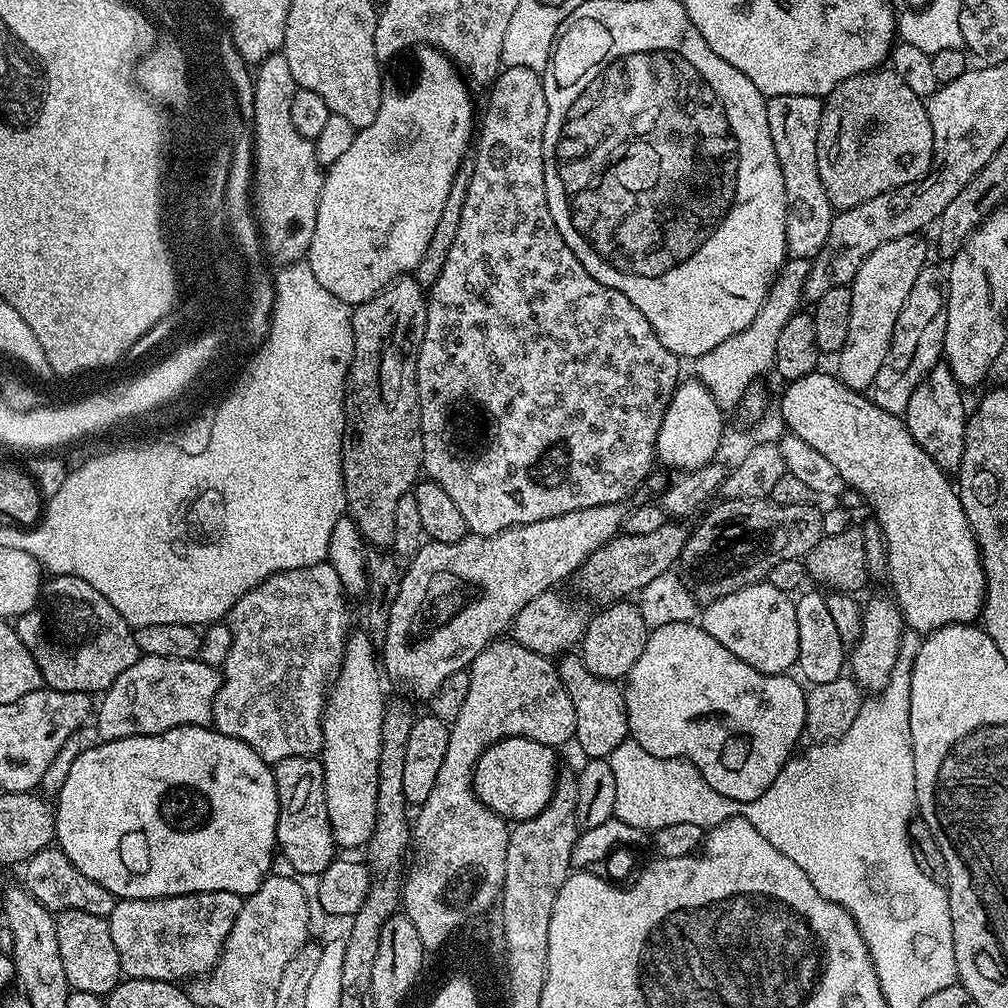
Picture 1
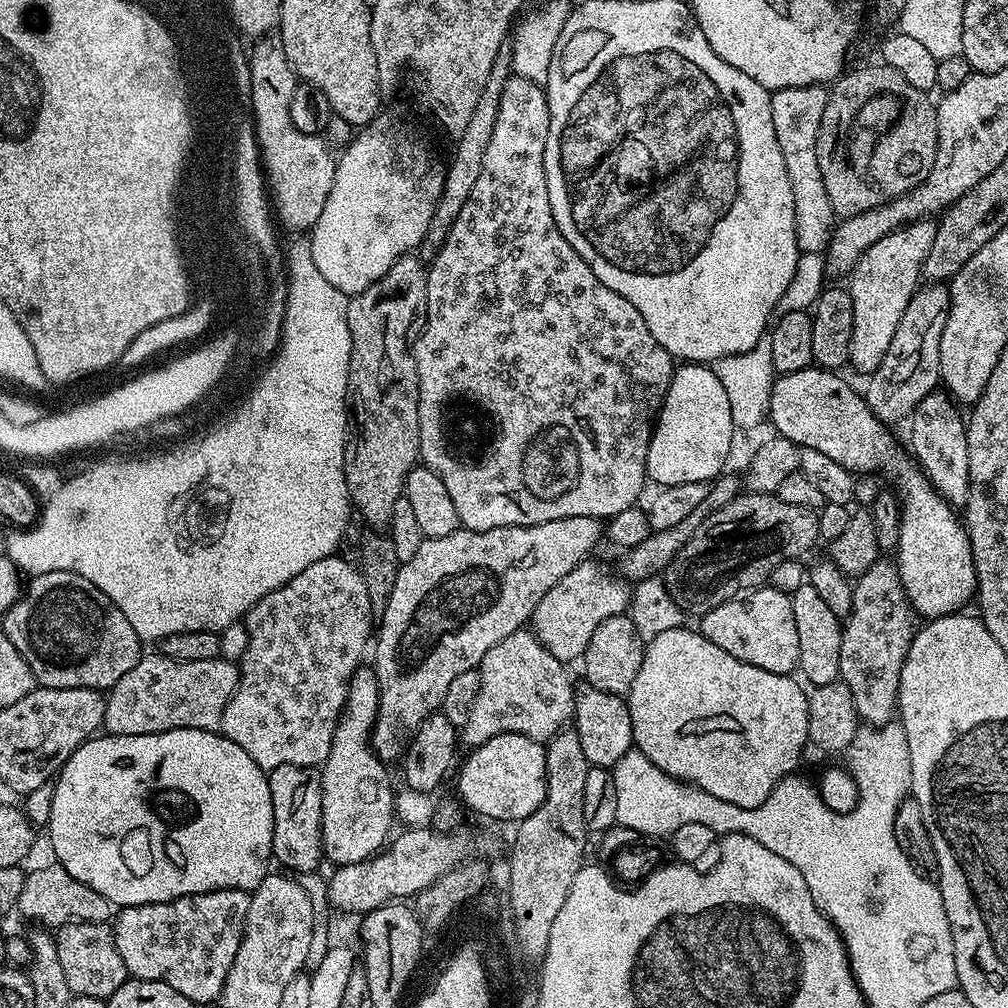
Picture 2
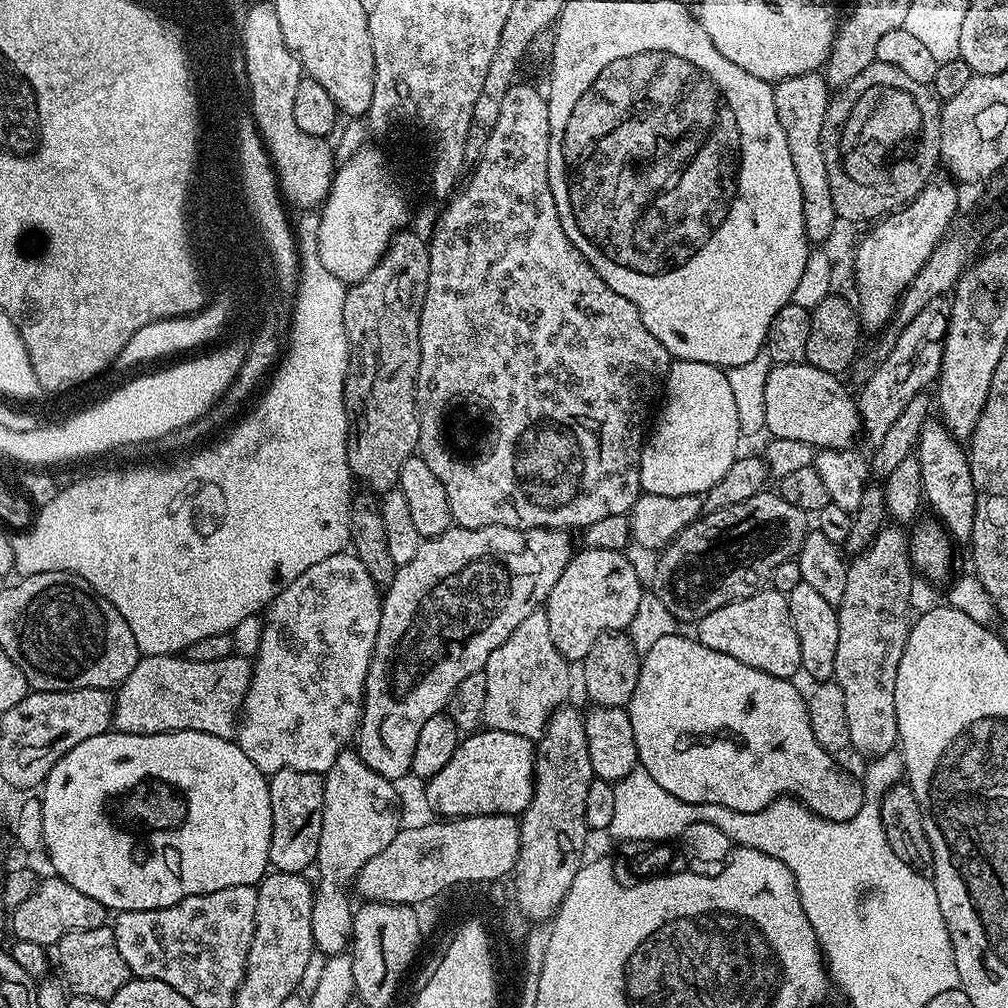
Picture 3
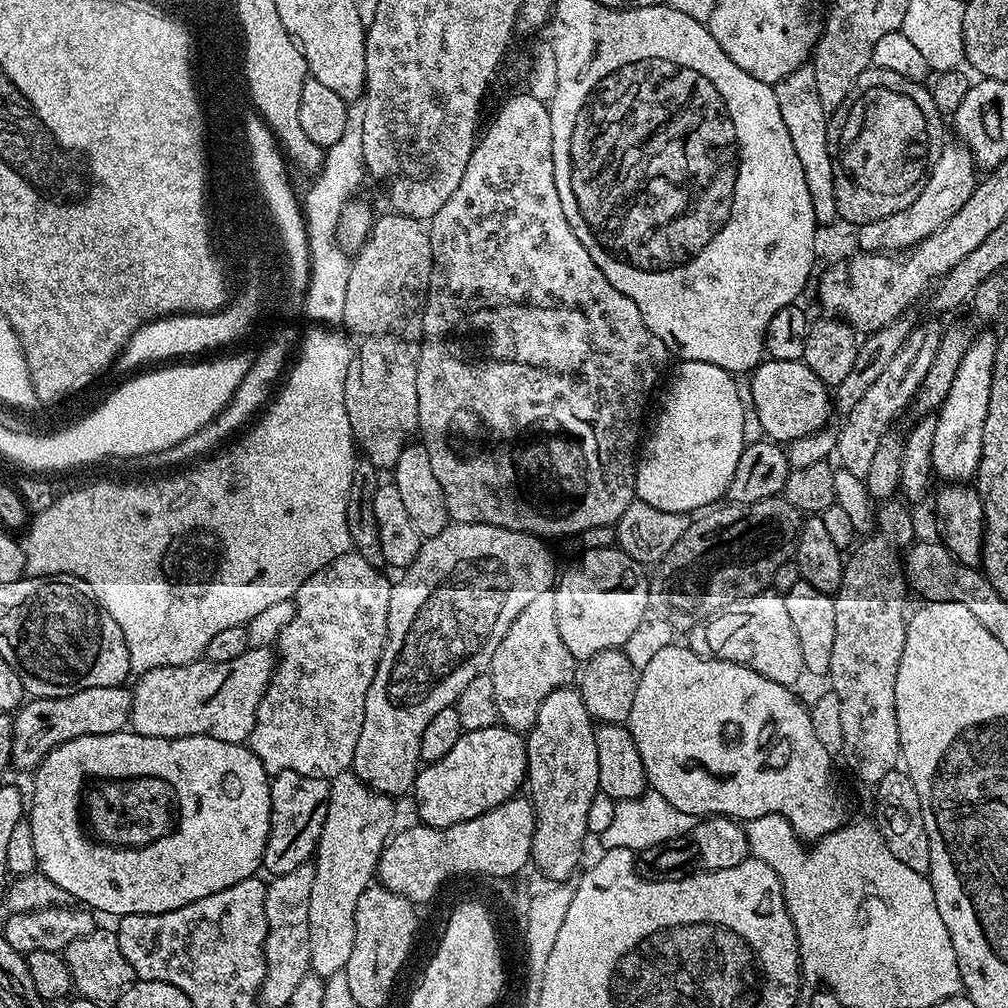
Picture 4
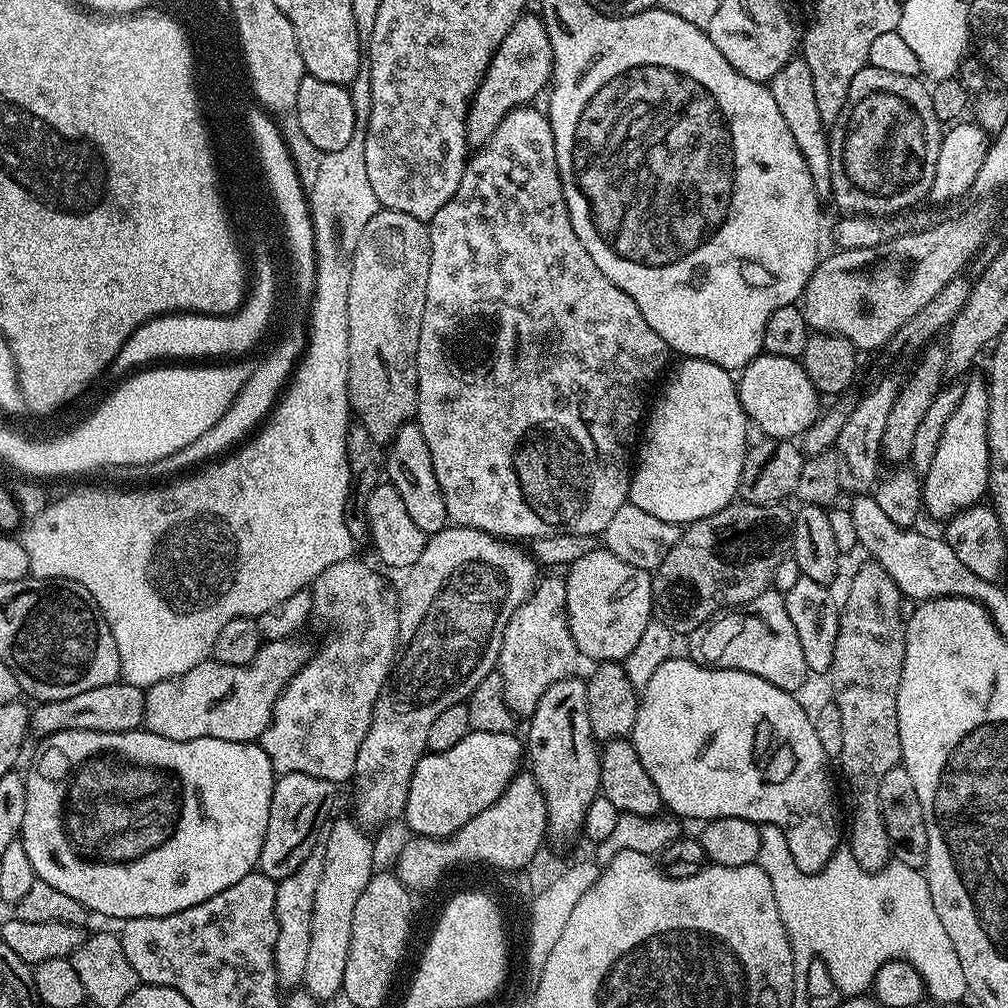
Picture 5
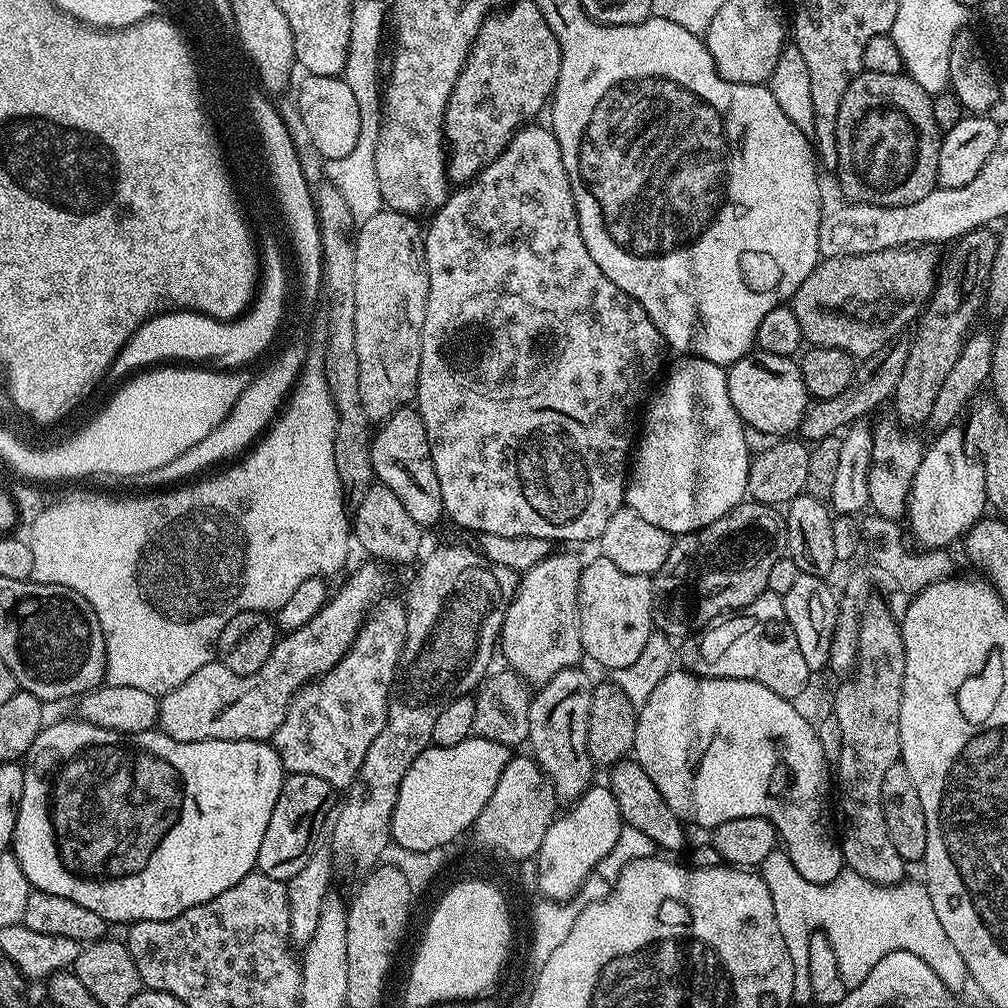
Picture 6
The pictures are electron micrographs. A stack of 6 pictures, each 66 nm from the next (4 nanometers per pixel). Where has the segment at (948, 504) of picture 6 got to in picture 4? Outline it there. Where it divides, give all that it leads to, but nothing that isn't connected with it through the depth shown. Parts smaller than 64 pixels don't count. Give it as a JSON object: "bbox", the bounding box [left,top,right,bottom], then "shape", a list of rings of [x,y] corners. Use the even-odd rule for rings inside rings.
{"bbox":[932,331,998,482],"shape":[[[994,331],[984,332],[981,336],[973,335],[968,342],[968,348],[965,350],[962,362],[958,362],[958,374],[954,374],[954,384],[950,386],[950,392],[946,394],[946,400],[942,402],[938,413],[938,419],[936,421],[936,429],[934,430],[934,446],[932,447],[932,466],[935,473],[943,477],[942,480],[946,482],[968,482],[975,477],[978,470],[978,462],[982,458],[982,426],[986,422],[986,410],[990,406],[990,382],[992,381],[992,375],[994,374],[994,358],[996,357],[996,342],[998,336]]]}

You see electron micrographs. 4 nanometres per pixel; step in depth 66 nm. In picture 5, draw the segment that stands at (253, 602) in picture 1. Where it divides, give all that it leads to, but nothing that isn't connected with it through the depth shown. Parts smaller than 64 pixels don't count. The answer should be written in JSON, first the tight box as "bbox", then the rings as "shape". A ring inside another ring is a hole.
{"bbox":[259,558,398,786],"shape":[[[349,558],[322,570],[310,585],[312,594],[312,614],[318,621],[332,627],[332,641],[313,651],[308,661],[290,678],[282,690],[272,711],[270,726],[260,735],[259,745],[266,750],[272,763],[272,771],[286,774],[310,774],[314,778],[329,780],[337,786],[351,781],[354,766],[358,762],[358,750],[362,750],[362,738],[370,730],[374,706],[380,697],[392,670],[393,661],[376,660],[376,632],[394,634],[398,630],[397,591],[390,589],[381,576],[372,568],[367,568],[357,558]]]}

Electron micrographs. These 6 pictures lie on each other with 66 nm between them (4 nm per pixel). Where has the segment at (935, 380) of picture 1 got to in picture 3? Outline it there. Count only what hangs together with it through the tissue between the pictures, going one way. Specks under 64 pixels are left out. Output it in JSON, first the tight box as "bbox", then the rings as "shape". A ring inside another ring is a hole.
{"bbox":[914,418,976,541],"shape":[[[930,418],[922,426],[914,455],[920,463],[927,507],[932,507],[935,519],[943,524],[945,532],[953,541],[971,541],[976,495],[974,494],[974,478],[968,465],[968,454],[962,447],[961,441],[957,440],[939,419]]]}

